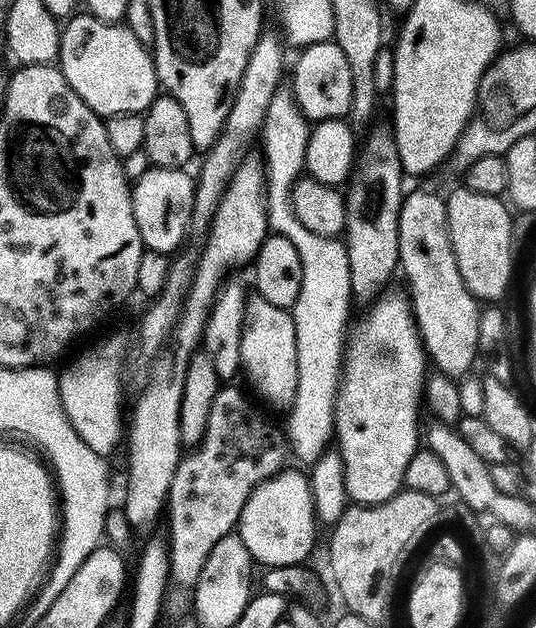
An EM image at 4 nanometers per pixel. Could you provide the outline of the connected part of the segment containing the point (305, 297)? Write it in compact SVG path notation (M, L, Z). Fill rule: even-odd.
M282 88L275 92L271 104L267 108L265 124L261 128L260 141L265 141L265 167L267 175L267 205L269 207L269 229L274 234L281 234L299 252L299 260L303 260L303 288L299 288L299 300L295 300L293 309L293 323L295 324L295 340L297 341L297 391L291 409L288 411L289 430L287 429L287 442L291 447L291 454L301 462L312 464L326 453L331 442L333 429L333 404L336 401L337 383L341 373L343 361L343 347L347 341L347 327L350 325L349 302L353 298L351 288L351 272L345 251L344 241L337 238L316 238L295 216L291 205L291 191L294 189L293 181L297 173L302 173L305 164L305 145L309 139L310 123L301 110L298 109L292 93Z

